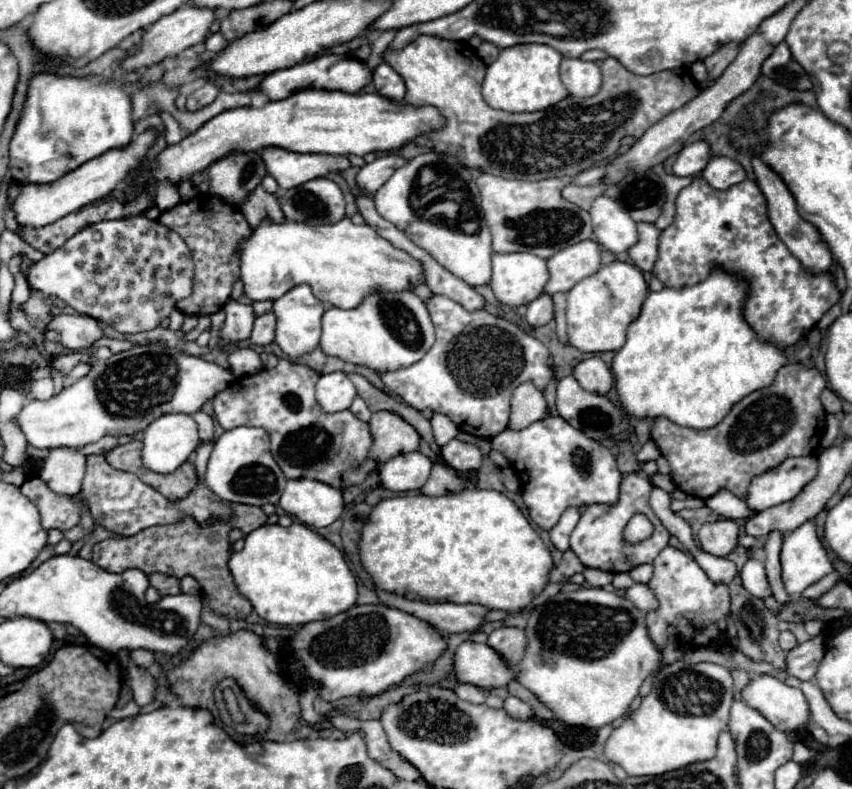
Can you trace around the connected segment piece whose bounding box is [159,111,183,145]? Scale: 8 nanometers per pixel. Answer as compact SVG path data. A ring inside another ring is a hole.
M161 111L159 117L161 117L163 125L165 125L165 141L167 141L169 145L179 143L179 141L183 139L183 133L181 133L181 127L179 127L179 123L175 121L175 117L173 117L171 113L167 113L167 111Z

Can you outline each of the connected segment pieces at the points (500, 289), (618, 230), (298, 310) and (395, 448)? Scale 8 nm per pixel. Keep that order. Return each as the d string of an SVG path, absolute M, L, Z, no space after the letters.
M495 253L491 289L505 305L527 305L543 293L549 279L545 259L531 253Z
M607 195L595 199L591 219L597 241L611 253L629 251L639 239L637 223L631 219L631 215L627 215L627 211L623 211L623 207L619 207L617 201L609 199Z
M297 285L291 291L287 291L283 297L279 297L273 303L273 313L277 317L277 329L275 329L275 343L291 357L297 359L303 353L313 351L319 345L321 339L321 317L325 313L327 305L317 299L309 285Z
M373 413L369 419L369 427L373 437L369 457L377 463L385 463L387 459L391 459L391 455L411 453L419 447L419 433L395 413Z

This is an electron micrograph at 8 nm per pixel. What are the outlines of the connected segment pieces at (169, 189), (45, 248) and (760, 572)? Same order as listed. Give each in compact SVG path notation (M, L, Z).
M161 181L161 183L157 185L155 205L157 205L161 211L167 211L167 209L175 207L179 201L181 201L181 195L179 195L179 189L177 189L177 185L175 185L175 183Z
M143 189L143 191L141 191L133 201L129 201L129 203L119 203L117 199L107 199L107 201L101 201L101 203L97 203L97 205L85 205L85 207L77 209L75 213L69 213L69 215L57 219L55 223L49 223L49 225L39 227L39 229L29 227L29 225L19 225L19 237L21 237L27 245L31 245L33 249L41 251L43 255L49 255L49 253L53 253L55 249L59 249L69 237L73 237L75 233L79 233L81 229L85 229L85 227L91 225L91 223L97 223L97 221L103 221L103 219L123 219L123 217L141 215L141 213L147 211L151 205L153 205L153 197L151 197L151 193L149 193L147 189Z
M749 559L749 561L745 563L745 567L741 569L739 575L741 575L743 587L745 587L751 595L755 595L755 597L759 597L759 599L765 599L765 597L773 595L769 583L767 583L767 575L765 575L763 561L759 561L759 559Z

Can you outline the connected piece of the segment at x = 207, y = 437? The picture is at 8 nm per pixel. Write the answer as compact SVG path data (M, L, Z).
M197 411L193 415L193 419L199 425L199 439L201 439L201 443L213 443L215 441L215 435L213 435L215 433L213 431L213 419L207 413L203 413L203 411Z

